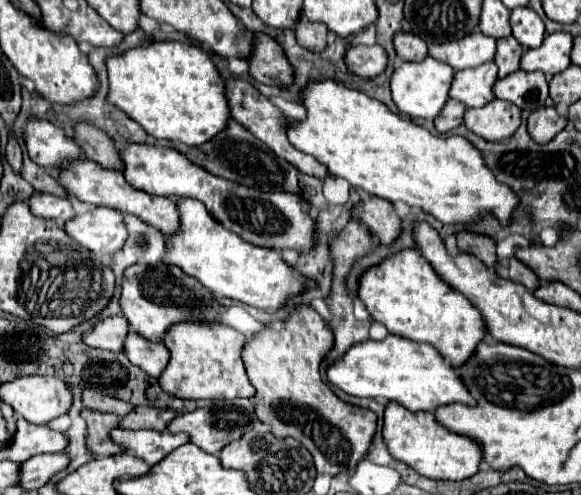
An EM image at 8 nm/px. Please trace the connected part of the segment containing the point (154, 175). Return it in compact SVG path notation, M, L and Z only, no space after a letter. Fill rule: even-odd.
M129 144L127 148L119 150L119 158L123 162L123 176L131 186L157 196L173 194L197 198L205 204L209 214L213 214L227 230L239 234L247 242L267 248L293 248L299 252L309 250L313 244L313 218L309 216L309 204L295 194L259 192L237 182L217 178L205 168L187 160L175 148Z

